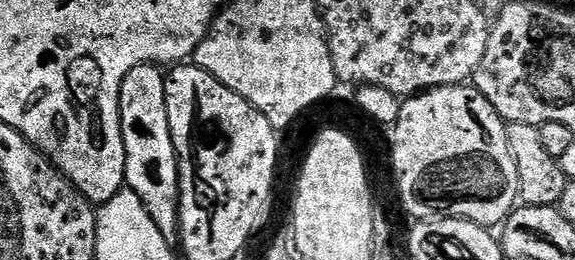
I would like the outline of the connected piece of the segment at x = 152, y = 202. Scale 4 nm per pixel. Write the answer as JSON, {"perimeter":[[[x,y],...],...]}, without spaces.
{"perimeter":[[[151,62],[131,68],[131,72],[123,76],[119,92],[119,120],[125,149],[125,186],[143,200],[147,216],[155,220],[155,228],[159,228],[159,232],[163,232],[166,240],[173,244],[178,241],[181,229],[181,185],[167,116],[166,77],[166,71]]]}

